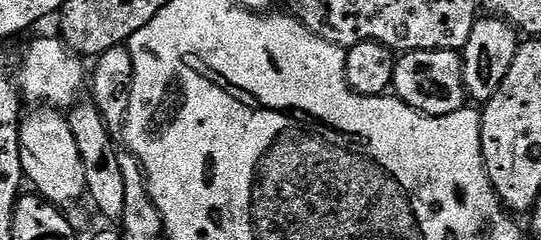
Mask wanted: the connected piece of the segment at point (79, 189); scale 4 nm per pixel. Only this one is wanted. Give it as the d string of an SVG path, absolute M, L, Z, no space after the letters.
M34 108L30 115L21 119L18 127L18 143L20 144L20 164L25 181L30 182L35 191L47 202L59 208L66 208L69 202L86 194L84 180L84 164L80 160L80 152L76 148L76 140L72 137L72 128L65 117L62 118L57 109Z

